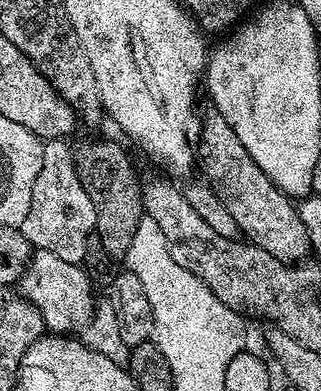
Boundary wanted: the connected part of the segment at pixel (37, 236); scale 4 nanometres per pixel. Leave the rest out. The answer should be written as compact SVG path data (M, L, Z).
M47 140L43 142L43 155L41 156L41 172L37 172L37 180L33 180L33 196L29 200L29 212L25 220L18 227L25 236L25 240L31 243L35 250L53 252L53 256L61 256L61 260L72 262L75 258L80 261L82 254L83 235L91 226L91 204L84 197L83 190L79 189L79 183L75 182L72 149L63 140Z

